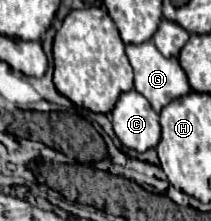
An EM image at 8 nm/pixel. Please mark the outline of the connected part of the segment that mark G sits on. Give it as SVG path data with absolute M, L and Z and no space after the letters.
M145 41L141 45L127 45L127 57L135 71L135 89L151 103L151 107L159 113L169 101L183 97L191 91L191 85L187 81L185 71L181 69L179 61L175 57L163 57L159 49L153 45L153 41Z

